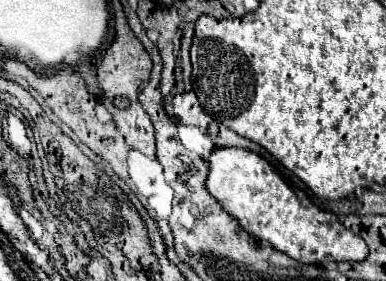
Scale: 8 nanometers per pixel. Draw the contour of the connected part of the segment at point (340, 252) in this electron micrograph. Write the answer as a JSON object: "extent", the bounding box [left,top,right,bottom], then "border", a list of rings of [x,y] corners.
{"extent":[206,147,368,263],"border":[[[238,147],[214,149],[208,157],[206,191],[220,201],[220,207],[254,239],[270,243],[276,251],[282,251],[300,263],[362,261],[368,255],[362,237],[344,229],[334,213],[318,209],[301,190],[293,191],[262,157],[252,151]]]}

